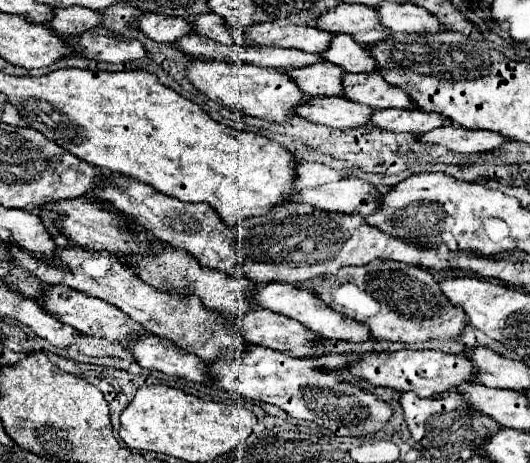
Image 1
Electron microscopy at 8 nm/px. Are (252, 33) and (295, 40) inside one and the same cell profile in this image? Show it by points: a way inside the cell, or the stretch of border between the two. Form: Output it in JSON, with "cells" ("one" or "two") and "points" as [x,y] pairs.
{"cells":"one","points":[[284,42]]}

